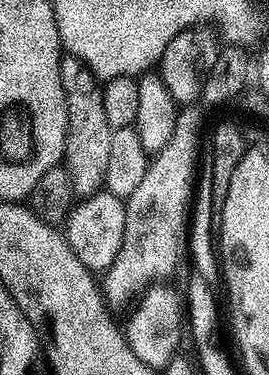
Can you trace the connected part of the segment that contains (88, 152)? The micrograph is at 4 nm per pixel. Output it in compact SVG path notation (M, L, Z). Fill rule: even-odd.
M62 54L59 65L59 77L67 105L69 128L65 134L65 158L63 166L69 170L73 182L73 194L77 197L95 195L102 190L107 177L107 160L111 150L111 137L114 128L107 125L107 116L103 110L103 83L79 57Z

